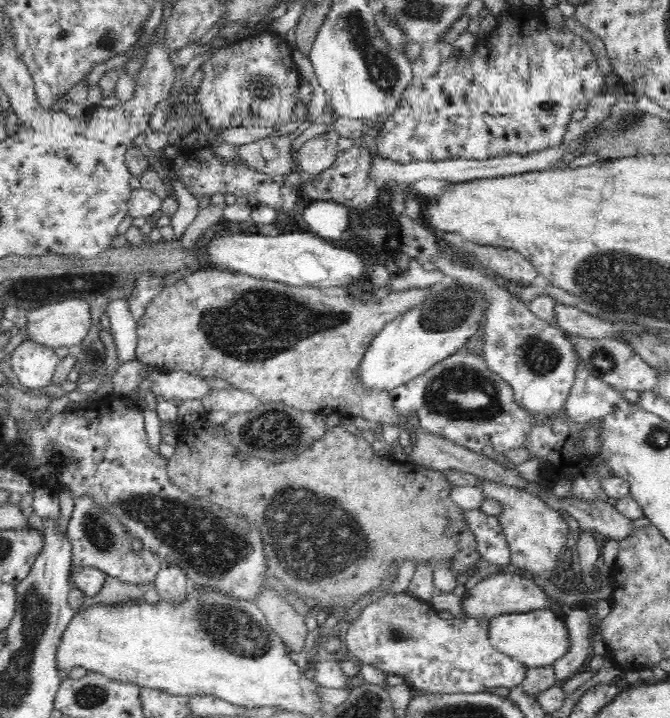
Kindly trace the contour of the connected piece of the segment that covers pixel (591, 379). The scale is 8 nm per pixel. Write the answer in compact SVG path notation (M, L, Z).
M577 368L571 399L568 400L572 420L599 424L607 416L615 415L616 411L627 408L640 408L640 406L630 404L622 391L600 382L587 368Z

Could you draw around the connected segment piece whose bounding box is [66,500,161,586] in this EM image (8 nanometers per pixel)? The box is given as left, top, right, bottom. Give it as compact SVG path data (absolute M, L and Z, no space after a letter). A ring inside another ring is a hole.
M80 500L76 504L67 525L66 539L68 539L72 566L96 567L105 576L114 576L120 582L128 582L128 584L136 584L136 586L155 584L161 567L156 555L144 550L133 553L131 549L133 540L128 538L124 527L99 510L92 500Z

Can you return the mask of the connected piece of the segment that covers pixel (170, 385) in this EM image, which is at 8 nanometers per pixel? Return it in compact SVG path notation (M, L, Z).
M148 366L146 371L150 372L153 381L151 389L165 400L171 401L178 398L181 402L187 399L208 398L214 390L203 377L192 375L185 371L164 372L161 374L158 369Z

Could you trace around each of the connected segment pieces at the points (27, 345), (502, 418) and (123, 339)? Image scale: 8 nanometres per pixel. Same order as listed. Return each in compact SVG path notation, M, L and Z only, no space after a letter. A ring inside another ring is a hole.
M30 339L23 340L8 358L19 382L28 389L53 383L56 368L61 362L54 349L33 343Z
M462 349L456 354L442 360L439 364L432 366L421 376L410 380L406 384L391 390L392 397L396 400L396 407L402 413L416 413L420 425L430 432L440 435L487 457L501 459L506 448L521 448L525 440L526 428L528 428L528 415L524 414L516 404L513 403L513 395L504 380L491 372L484 363L482 355L474 355Z
M127 298L110 301L107 308L111 322L109 329L116 343L116 361L119 365L137 359L137 320L133 317Z

